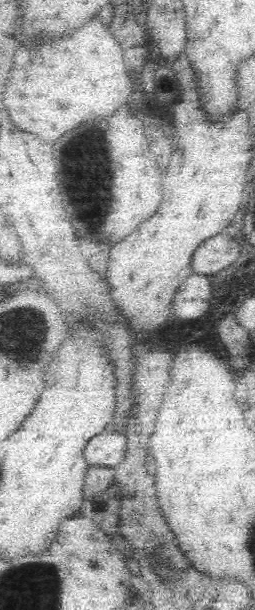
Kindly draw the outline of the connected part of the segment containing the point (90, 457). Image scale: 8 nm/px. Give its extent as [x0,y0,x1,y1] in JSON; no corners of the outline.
[83,429,129,470]

